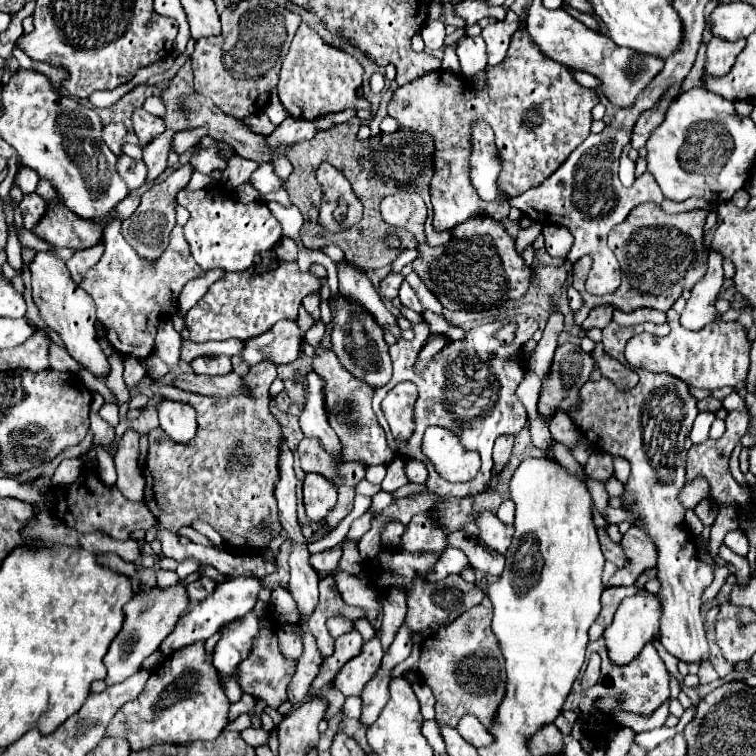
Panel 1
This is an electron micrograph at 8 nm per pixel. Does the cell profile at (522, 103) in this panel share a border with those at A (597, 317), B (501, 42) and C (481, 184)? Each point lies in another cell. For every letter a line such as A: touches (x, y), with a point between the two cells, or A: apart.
A: apart
B: touches (507, 50)
C: touches (498, 155)

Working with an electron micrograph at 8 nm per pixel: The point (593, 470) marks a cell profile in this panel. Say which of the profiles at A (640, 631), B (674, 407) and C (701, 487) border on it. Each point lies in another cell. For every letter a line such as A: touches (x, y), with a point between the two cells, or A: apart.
A: apart
B: touches (604, 451)
C: apart

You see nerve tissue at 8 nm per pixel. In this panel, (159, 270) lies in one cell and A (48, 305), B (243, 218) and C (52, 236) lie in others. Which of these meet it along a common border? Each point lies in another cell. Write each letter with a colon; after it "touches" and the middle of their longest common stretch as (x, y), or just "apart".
A: touches (90, 297)
B: touches (191, 251)
C: touches (102, 230)

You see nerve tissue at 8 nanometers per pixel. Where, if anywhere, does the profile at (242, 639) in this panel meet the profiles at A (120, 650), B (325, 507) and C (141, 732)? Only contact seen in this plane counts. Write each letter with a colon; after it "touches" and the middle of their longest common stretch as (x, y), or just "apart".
A: apart
B: apart
C: touches (227, 696)

